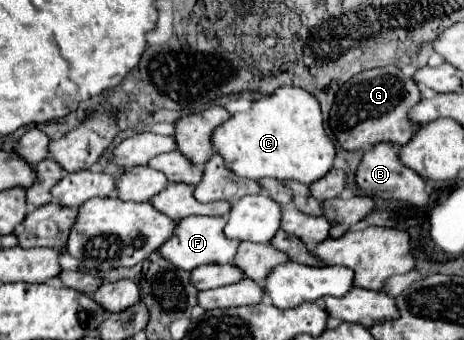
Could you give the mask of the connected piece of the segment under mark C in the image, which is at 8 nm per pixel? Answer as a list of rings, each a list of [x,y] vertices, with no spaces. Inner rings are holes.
[[[283,86],[271,98],[257,100],[249,112],[233,114],[213,132],[213,148],[241,178],[261,180],[269,176],[283,182],[299,180],[307,186],[323,178],[337,156],[323,128],[319,100],[311,92],[293,86]]]

